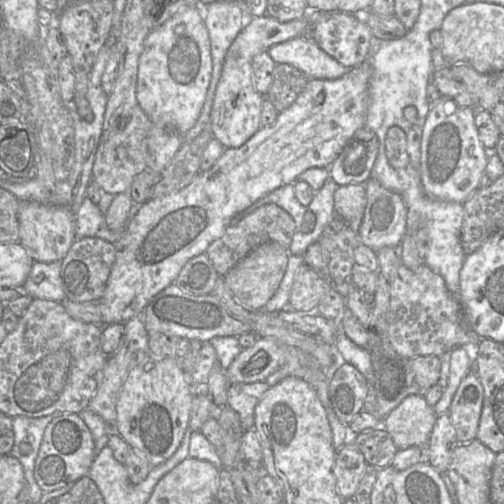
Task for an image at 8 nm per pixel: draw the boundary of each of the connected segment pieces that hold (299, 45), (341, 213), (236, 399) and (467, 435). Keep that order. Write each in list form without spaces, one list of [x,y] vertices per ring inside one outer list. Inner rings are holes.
[[[300,36],[271,46],[267,53],[276,64],[292,65],[308,78],[333,80],[350,69],[324,52],[314,40],[305,40]]]
[[[364,184],[339,186],[334,193],[335,214],[358,232],[367,204]]]
[[[265,381],[230,383],[228,405],[239,414],[244,430],[254,429],[255,408],[270,386]]]
[[[469,373],[457,388],[448,414],[459,443],[477,437],[484,400],[483,386],[476,373]]]

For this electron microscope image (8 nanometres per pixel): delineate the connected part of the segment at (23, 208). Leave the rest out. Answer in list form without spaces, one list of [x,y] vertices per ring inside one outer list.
[[[20,201],[18,207],[19,243],[38,262],[62,261],[75,240],[76,215],[66,206]]]

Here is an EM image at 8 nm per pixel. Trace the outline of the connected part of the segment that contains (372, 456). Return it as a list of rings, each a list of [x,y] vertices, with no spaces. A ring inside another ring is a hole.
[[[364,430],[354,435],[354,444],[364,455],[367,464],[378,469],[391,465],[398,451],[386,430]]]

